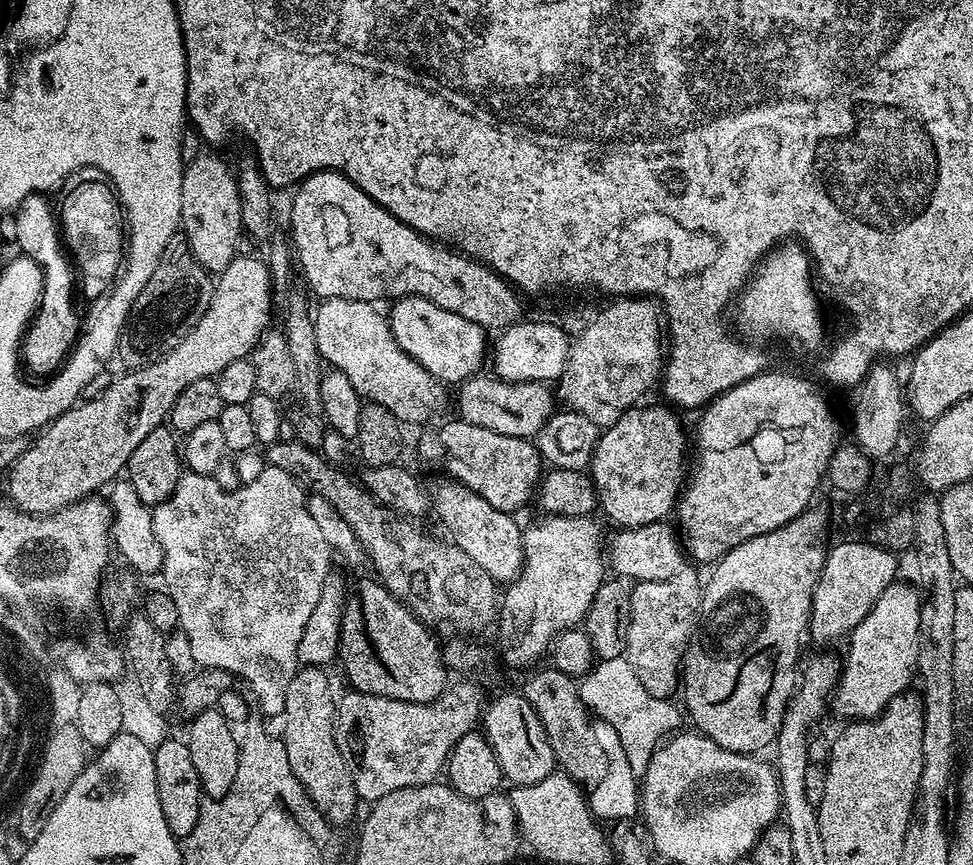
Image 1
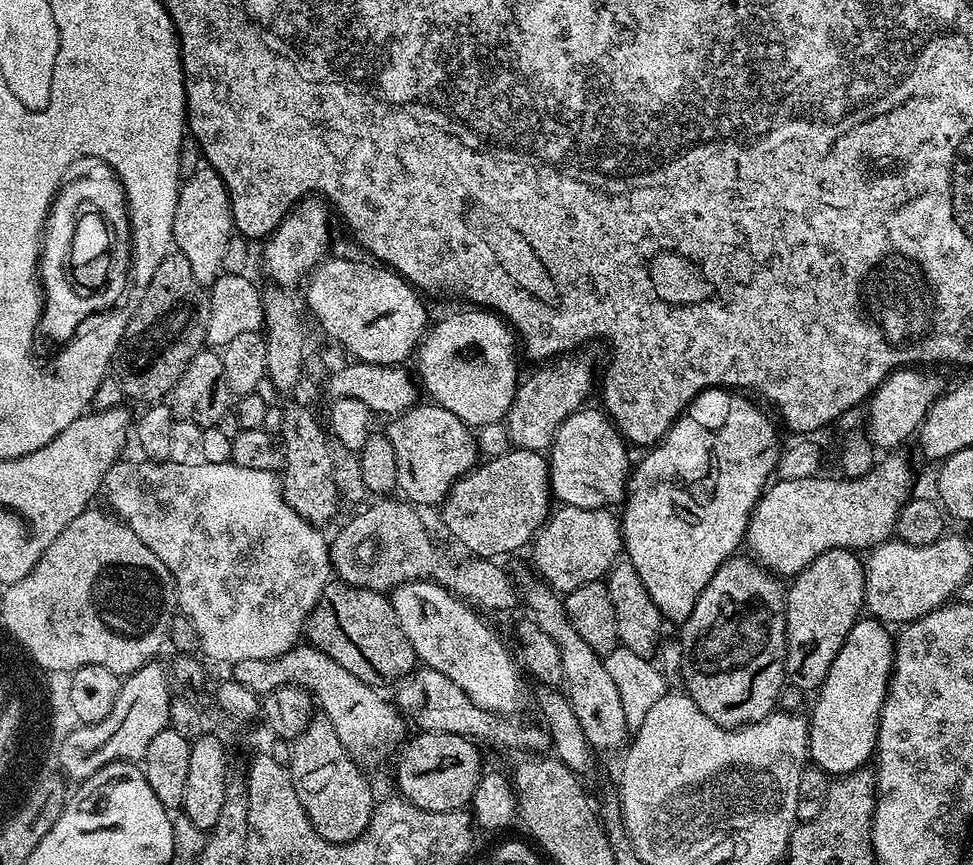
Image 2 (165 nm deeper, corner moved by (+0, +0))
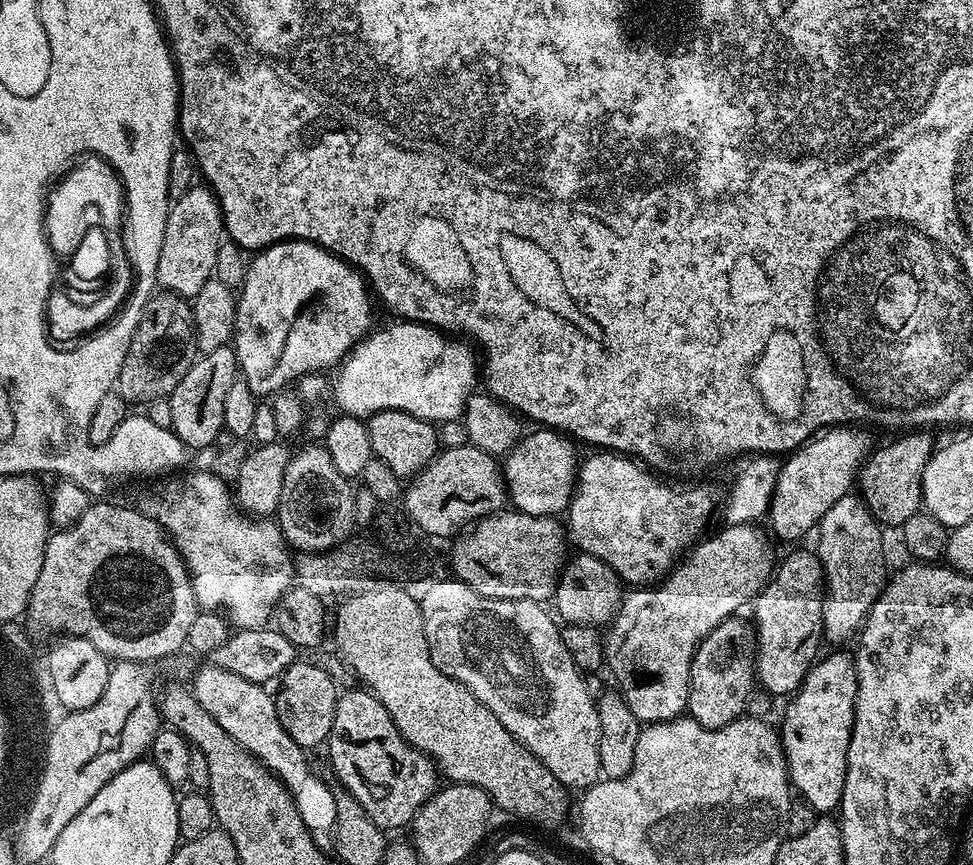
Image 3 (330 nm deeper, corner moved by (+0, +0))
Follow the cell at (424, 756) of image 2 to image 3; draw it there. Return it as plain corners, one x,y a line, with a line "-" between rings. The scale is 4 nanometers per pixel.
355,686
339,697
334,714
333,726
326,741
328,760
332,763
332,772
340,779
339,787
348,791
366,810
366,814
382,829
400,828
411,825
416,812
431,796
438,791
438,769
431,756
422,754
402,738
398,726
390,718
386,706
363,687

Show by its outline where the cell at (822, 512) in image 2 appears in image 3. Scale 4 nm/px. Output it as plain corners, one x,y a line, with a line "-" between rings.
729,524
721,527
721,532
716,532
712,537
709,535
707,538
701,539
699,543
695,545
673,567
672,571
664,577
663,580
651,585
651,586
636,586
631,589
632,592
623,597
620,602
620,607
616,609
611,621
610,627
606,632
606,639
604,640
604,659
606,661
607,671
612,671
612,676
616,679
619,695
623,696
625,702
630,706
630,710
634,710
634,714
645,725
657,724
658,722
666,722
667,720
677,720
678,717
685,715
688,706
688,691
690,690
690,674
692,673
692,659
696,654
696,648
706,638
706,634
710,634
710,630
714,630
714,626
718,626
724,620
727,620
729,616
735,616
741,610
740,607
744,603
755,601
759,596
760,591
767,586
768,581
772,579
774,571
774,559
772,560
772,544
769,533
760,529
760,526
756,524

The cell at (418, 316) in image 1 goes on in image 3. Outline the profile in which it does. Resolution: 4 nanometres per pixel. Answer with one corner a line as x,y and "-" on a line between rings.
281,240
259,249
253,256
256,257
253,260
251,257
244,281
238,288
230,346
236,351
239,375
248,383
252,393
258,398
268,398
281,391
287,380
295,381
297,376
320,372
324,368
335,369
373,327
374,300
361,273
342,257
309,240

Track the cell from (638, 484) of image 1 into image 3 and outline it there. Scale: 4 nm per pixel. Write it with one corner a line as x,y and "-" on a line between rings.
543,426
521,435
502,460
508,500
517,512
531,516
555,516
567,513
578,471
577,445
565,433

